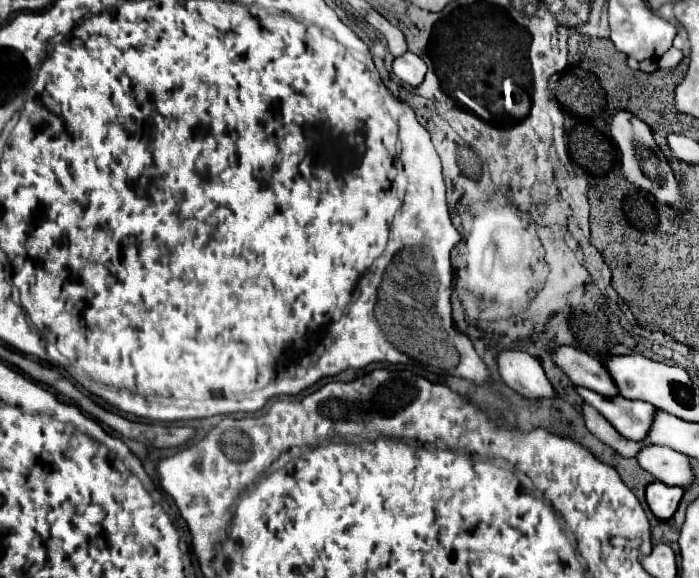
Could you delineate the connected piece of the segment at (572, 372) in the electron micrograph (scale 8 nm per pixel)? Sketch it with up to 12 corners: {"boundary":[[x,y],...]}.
{"boundary":[[563,345],[551,359],[573,385],[617,395],[609,373],[589,353]]}

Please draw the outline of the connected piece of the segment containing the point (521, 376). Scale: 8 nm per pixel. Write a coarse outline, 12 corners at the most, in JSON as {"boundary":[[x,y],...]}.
{"boundary":[[499,351],[503,383],[525,397],[555,395],[541,363]]}

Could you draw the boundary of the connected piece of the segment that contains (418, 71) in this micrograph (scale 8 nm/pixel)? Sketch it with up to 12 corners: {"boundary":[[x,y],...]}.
{"boundary":[[411,51],[393,61],[393,73],[407,85],[423,83],[427,65]]}

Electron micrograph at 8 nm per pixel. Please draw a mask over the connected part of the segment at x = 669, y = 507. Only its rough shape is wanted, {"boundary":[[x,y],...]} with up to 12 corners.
{"boundary":[[661,481],[647,487],[647,503],[657,519],[671,519],[683,487]]}

